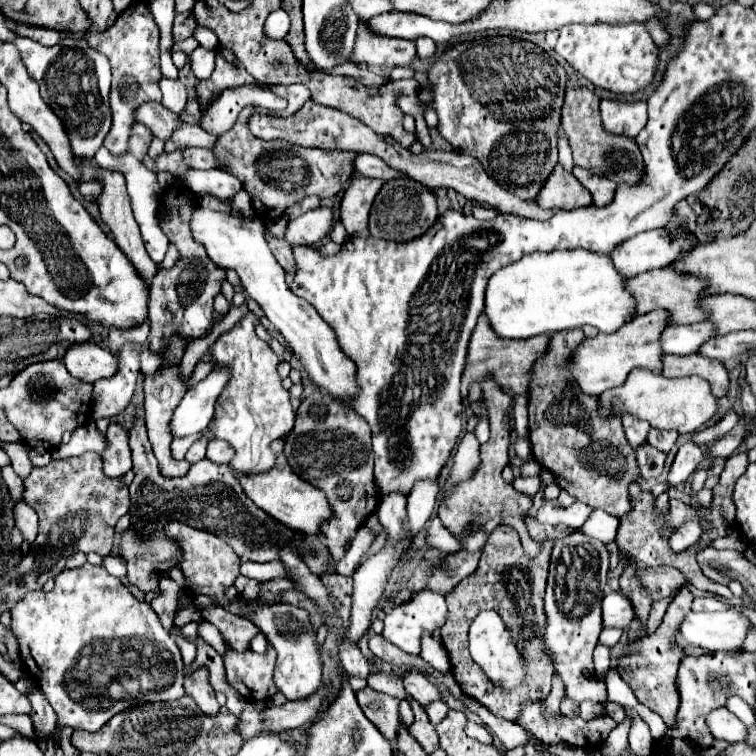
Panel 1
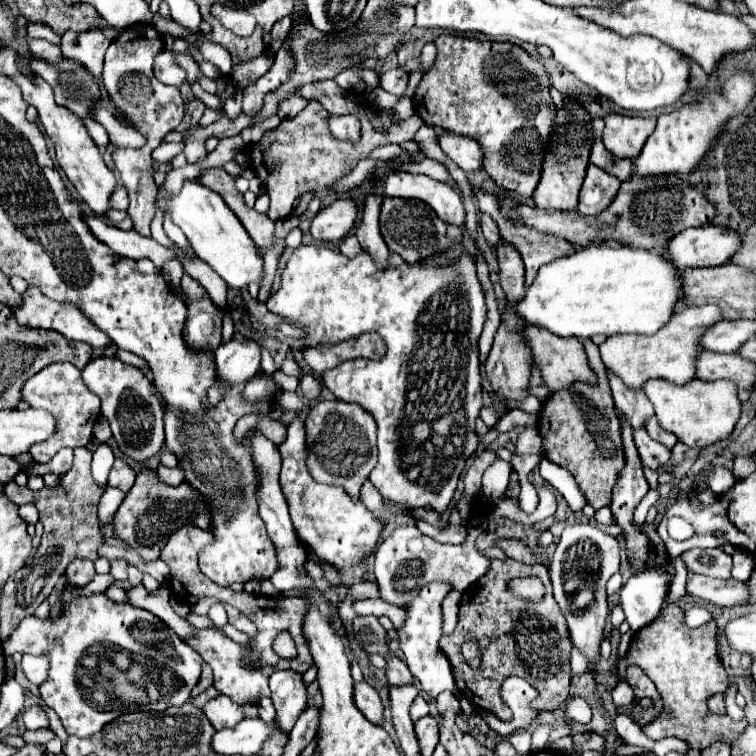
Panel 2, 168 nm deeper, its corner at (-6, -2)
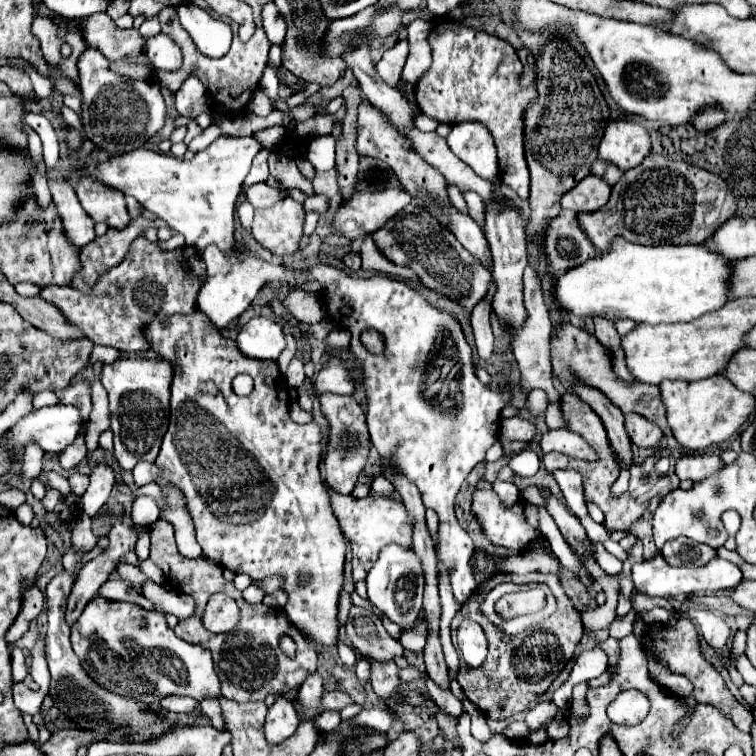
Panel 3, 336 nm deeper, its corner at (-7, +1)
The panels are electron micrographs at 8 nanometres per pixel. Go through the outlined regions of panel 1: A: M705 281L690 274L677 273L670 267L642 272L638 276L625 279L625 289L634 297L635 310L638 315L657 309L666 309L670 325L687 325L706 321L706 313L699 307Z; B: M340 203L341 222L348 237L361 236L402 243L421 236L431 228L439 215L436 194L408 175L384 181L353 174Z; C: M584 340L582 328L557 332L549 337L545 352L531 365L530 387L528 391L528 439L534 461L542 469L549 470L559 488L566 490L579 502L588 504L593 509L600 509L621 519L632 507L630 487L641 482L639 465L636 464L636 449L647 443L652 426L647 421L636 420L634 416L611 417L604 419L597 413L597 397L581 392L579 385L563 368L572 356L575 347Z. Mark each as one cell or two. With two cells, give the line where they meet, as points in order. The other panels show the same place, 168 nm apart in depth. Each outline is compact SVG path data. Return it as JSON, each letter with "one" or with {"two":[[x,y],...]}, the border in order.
{"A":"one","B":{"two":[[384,181],[374,195],[368,213],[367,229],[370,234]]},"C":{"two":[[622,419],[623,435],[635,449]]}}

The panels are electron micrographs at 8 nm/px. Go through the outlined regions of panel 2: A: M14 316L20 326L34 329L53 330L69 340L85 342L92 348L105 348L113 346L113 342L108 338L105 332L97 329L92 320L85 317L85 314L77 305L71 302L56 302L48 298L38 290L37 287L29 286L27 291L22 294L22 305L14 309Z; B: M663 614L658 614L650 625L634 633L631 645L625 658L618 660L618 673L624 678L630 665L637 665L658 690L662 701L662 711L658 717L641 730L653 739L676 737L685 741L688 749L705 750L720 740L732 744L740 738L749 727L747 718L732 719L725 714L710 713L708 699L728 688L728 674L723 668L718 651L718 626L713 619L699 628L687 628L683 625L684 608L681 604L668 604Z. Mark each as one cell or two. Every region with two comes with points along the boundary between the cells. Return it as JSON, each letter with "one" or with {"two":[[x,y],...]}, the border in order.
{"A":"one","B":"one"}

